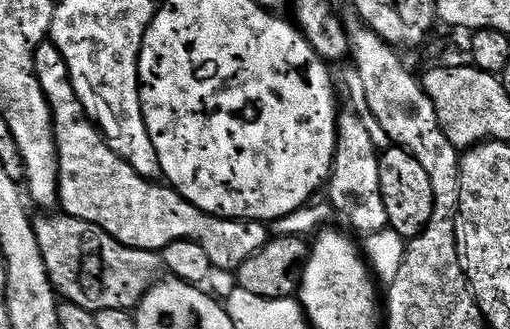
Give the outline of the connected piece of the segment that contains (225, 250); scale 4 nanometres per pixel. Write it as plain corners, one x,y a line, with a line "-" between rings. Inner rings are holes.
50,39
37,47
35,74
51,108
59,156
59,205
68,217
85,219
85,223
101,227
101,231
117,239
117,243
134,249
162,251
174,241
192,241
209,255
209,263
215,271
238,271
249,255
257,255
257,251
265,247
269,229
264,222
214,217
189,203
166,184
142,177
129,167
124,157
114,153
106,137
99,132
99,126
84,111
81,99
77,99
69,67

